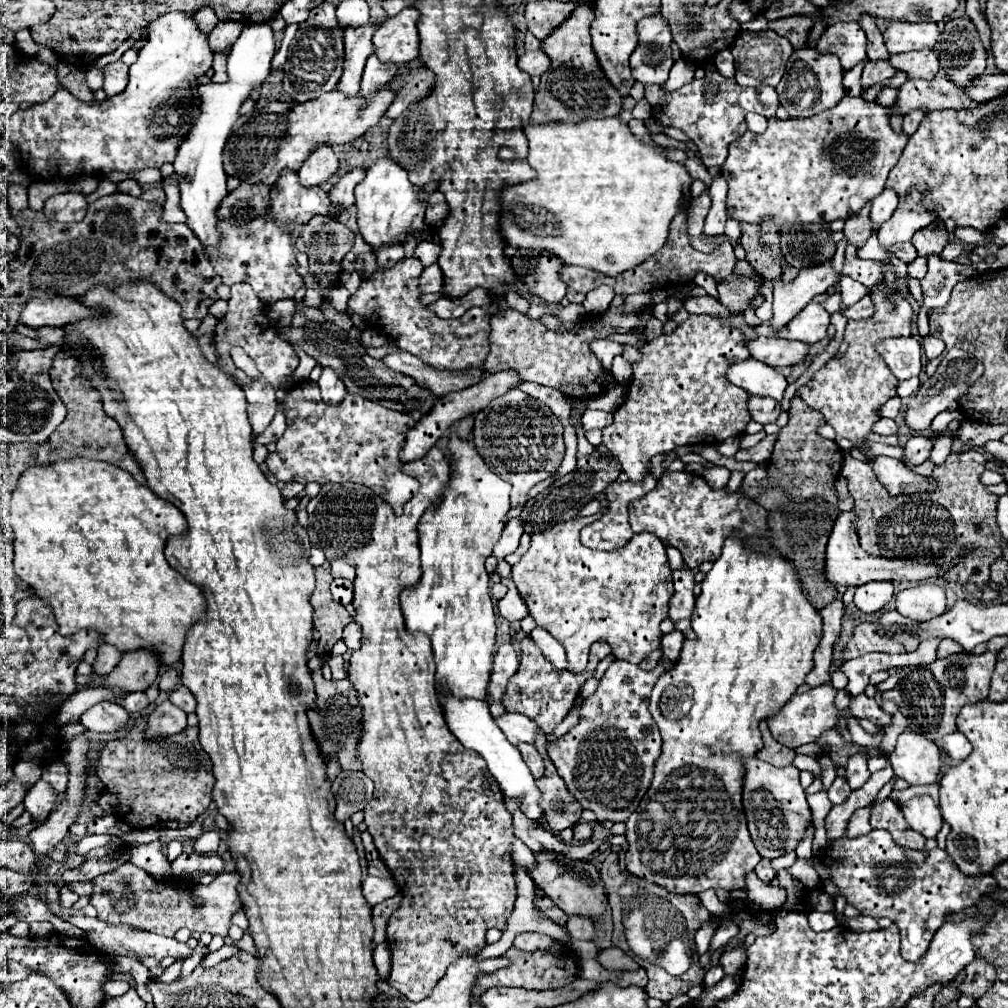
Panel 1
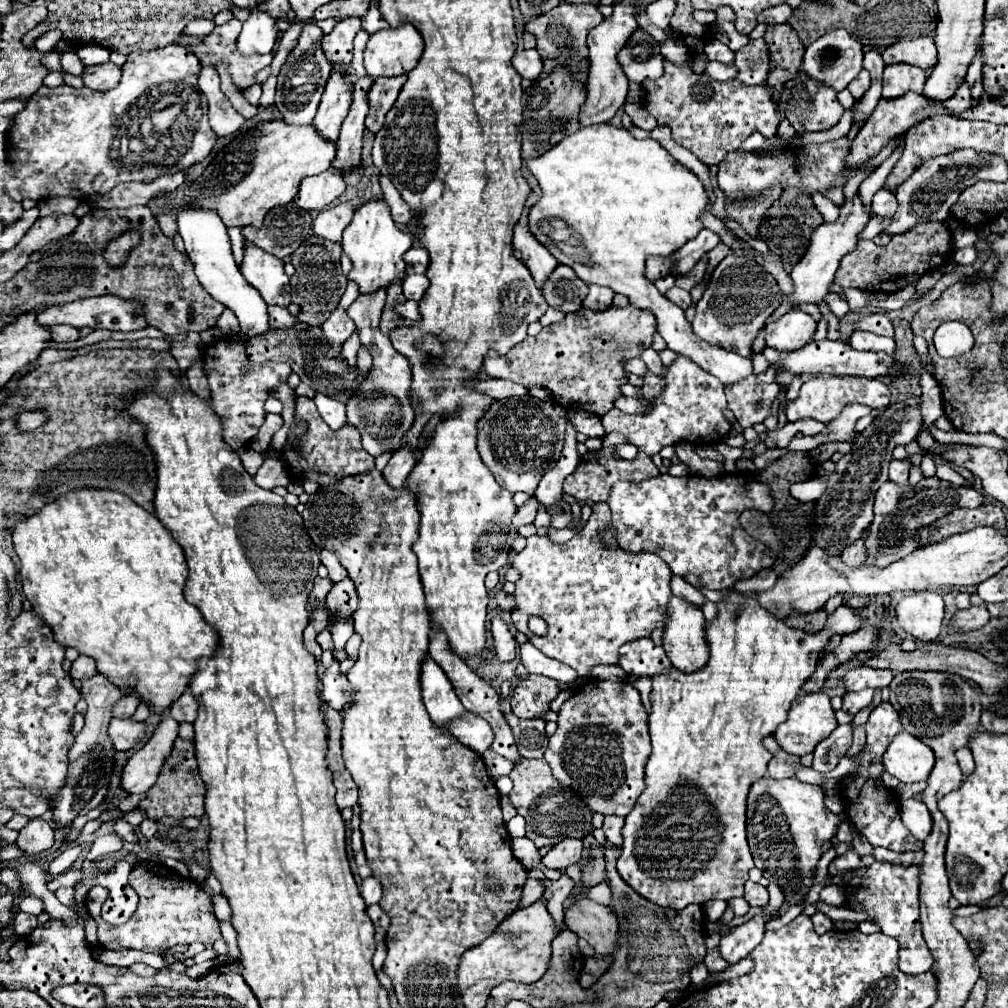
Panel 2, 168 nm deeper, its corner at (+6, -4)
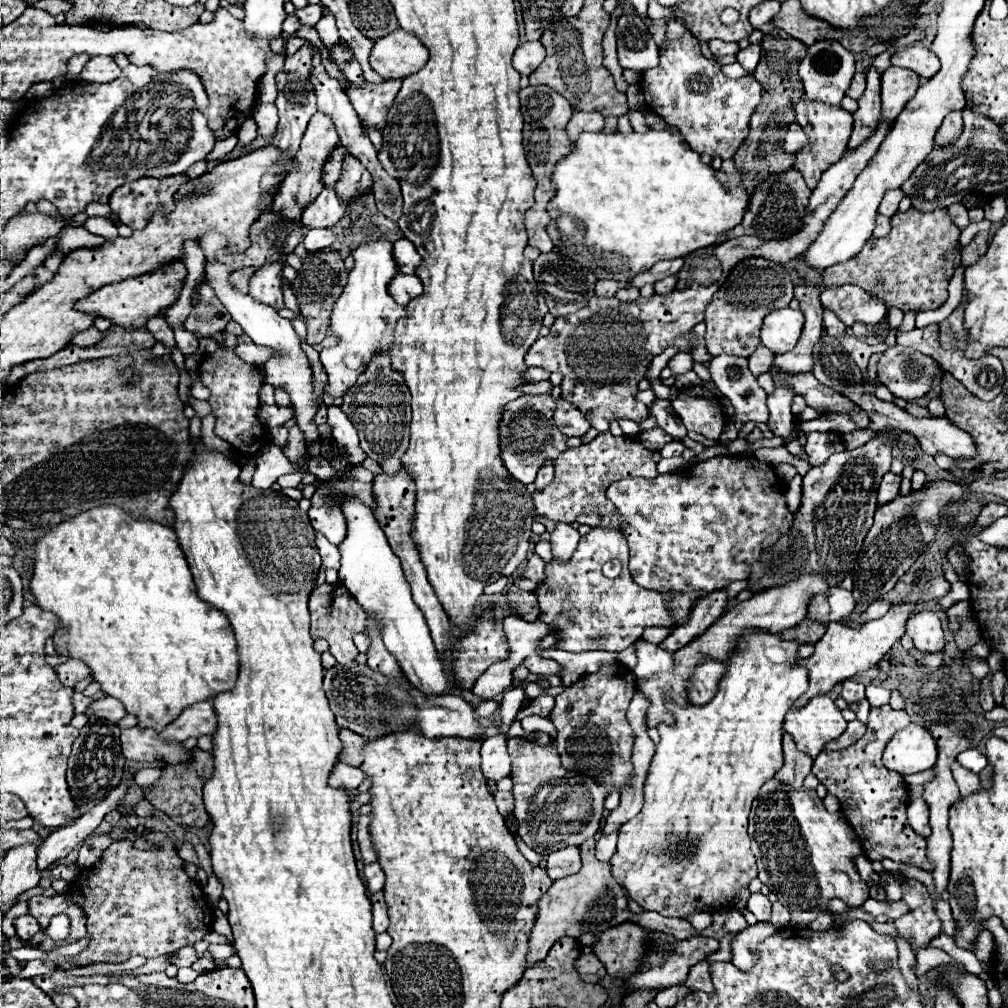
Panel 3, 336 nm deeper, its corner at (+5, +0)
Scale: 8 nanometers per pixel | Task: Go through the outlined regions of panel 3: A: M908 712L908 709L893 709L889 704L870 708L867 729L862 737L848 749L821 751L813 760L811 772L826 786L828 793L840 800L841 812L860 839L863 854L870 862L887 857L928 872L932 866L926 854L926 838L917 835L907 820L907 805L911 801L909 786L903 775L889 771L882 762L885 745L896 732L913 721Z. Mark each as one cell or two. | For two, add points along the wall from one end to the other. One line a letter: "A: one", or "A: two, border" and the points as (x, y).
A: one

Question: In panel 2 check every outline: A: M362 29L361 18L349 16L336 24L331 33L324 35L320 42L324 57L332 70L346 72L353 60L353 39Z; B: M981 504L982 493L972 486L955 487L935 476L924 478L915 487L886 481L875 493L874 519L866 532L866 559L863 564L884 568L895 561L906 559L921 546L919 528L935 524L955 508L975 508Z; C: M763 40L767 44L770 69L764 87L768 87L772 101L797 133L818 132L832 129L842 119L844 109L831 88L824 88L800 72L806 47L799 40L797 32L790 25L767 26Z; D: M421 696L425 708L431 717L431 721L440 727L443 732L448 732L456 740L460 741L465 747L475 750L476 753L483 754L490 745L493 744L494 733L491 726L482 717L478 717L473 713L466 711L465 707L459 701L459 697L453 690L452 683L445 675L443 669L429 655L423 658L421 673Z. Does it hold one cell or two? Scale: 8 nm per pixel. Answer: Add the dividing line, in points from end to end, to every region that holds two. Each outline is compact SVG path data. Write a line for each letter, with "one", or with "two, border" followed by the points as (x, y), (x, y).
A: one
B: one
C: two, border (800, 72), (794, 79), (789, 80), (784, 85), (777, 106)
D: two, border (466, 711), (453, 718), (446, 725), (447, 731)

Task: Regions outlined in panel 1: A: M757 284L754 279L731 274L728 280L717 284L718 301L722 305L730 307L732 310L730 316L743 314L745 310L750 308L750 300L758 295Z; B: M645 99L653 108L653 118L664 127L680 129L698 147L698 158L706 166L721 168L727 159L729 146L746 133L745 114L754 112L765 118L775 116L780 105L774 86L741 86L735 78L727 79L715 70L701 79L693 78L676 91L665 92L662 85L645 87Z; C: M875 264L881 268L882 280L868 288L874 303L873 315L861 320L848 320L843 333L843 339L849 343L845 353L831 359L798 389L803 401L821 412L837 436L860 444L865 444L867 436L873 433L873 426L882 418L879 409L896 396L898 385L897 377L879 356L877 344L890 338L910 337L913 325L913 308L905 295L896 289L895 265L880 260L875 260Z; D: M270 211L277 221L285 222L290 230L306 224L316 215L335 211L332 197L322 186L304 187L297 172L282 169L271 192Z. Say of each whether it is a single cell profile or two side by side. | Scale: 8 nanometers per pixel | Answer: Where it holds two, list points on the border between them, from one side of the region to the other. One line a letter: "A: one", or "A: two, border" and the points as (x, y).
A: one
B: one
C: one
D: one

